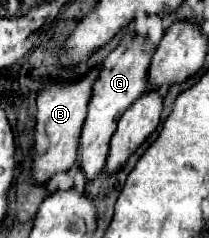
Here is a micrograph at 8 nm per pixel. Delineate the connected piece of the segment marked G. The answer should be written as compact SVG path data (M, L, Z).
M123 37L119 47L107 55L99 69L99 77L93 83L93 95L89 101L87 119L83 123L81 139L79 139L79 169L83 171L87 181L93 181L99 177L99 173L105 167L105 159L109 153L109 141L111 135L117 129L117 121L121 115L141 97L147 93L147 71L151 61L151 45L145 37Z

